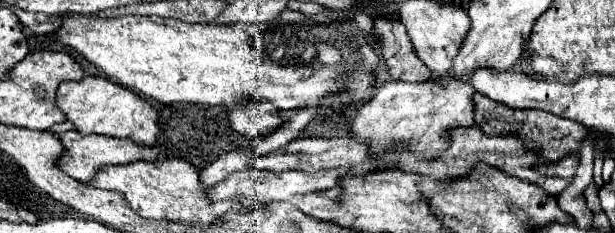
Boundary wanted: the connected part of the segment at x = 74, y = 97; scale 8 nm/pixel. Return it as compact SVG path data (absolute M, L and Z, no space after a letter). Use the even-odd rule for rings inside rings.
M84 77L80 81L66 81L58 87L58 107L66 113L66 119L76 125L76 131L90 135L110 135L110 137L130 137L142 145L154 145L160 133L160 113L146 103L140 95L124 89L102 77Z

